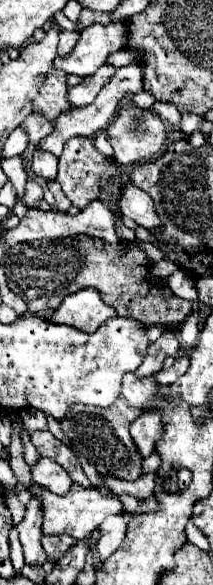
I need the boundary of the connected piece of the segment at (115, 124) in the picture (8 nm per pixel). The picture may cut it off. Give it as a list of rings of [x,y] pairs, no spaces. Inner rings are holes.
[[[122,105],[106,127],[106,139],[114,147],[114,159],[118,161],[118,165],[130,167],[130,165],[136,165],[136,163],[142,163],[160,155],[162,145],[166,141],[166,125],[158,115],[154,115],[152,109],[140,109],[136,105]]]

